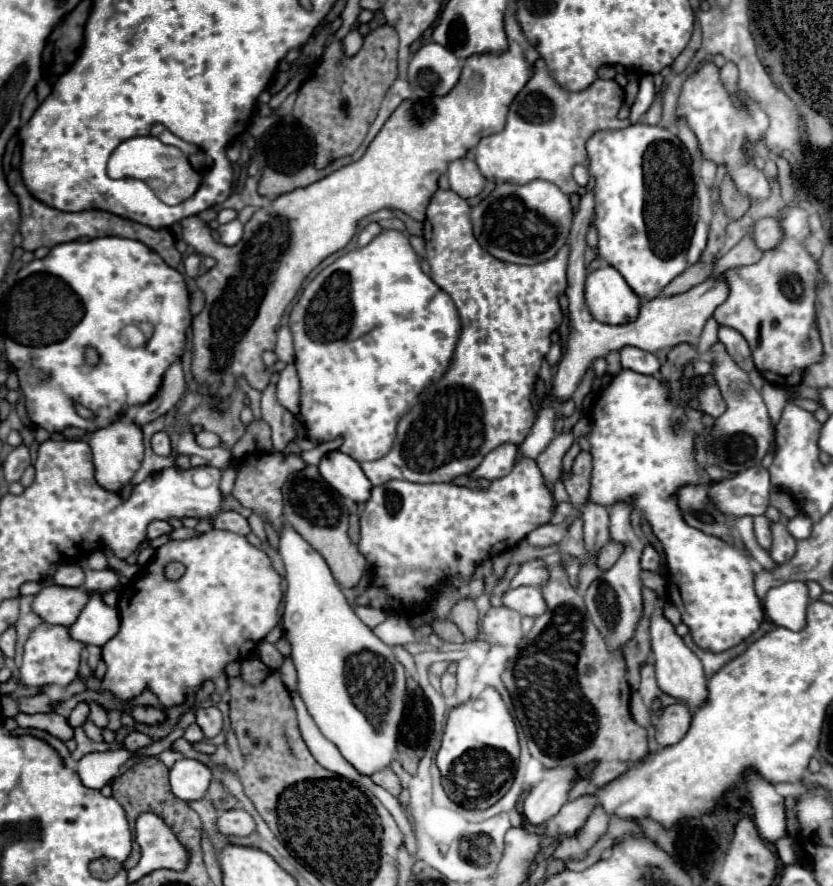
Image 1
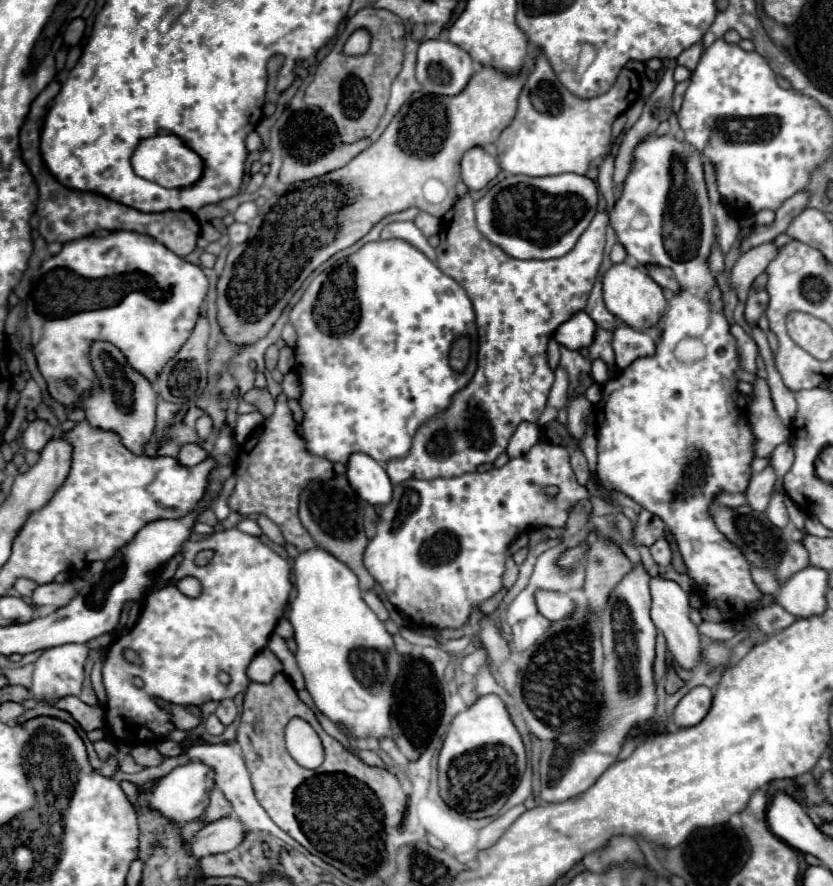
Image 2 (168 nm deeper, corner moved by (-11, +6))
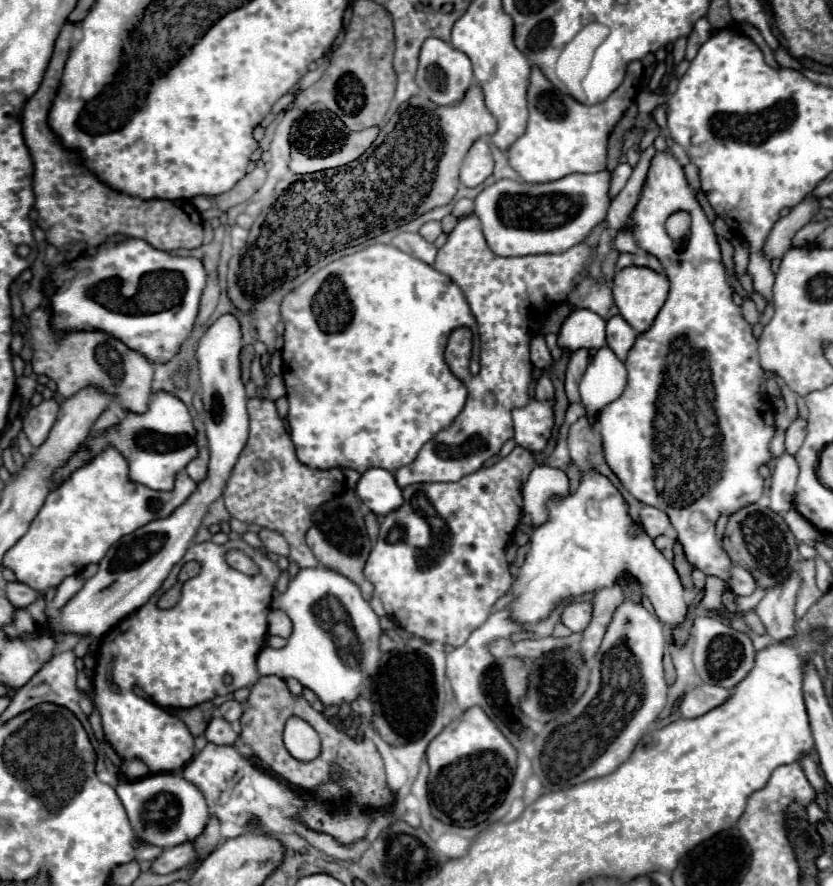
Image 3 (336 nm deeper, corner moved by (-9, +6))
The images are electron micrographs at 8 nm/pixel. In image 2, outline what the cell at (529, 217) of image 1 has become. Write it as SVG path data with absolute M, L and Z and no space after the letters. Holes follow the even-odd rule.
M512 175L476 201L480 233L514 259L554 259L566 255L590 225L598 207L596 183L584 175Z

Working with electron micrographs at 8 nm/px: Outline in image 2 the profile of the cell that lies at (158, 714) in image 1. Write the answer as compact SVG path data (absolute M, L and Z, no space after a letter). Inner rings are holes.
M174 705L172 709L166 709L170 713L170 721L176 729L182 729L182 731L190 731L194 729L202 715L200 715L200 709L198 707L182 707L182 705Z

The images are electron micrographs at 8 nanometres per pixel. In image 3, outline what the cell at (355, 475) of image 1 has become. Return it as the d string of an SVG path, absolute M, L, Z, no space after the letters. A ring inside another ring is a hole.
M368 469L358 481L360 501L374 511L376 515L388 515L402 505L402 489L396 485L396 479L386 469Z

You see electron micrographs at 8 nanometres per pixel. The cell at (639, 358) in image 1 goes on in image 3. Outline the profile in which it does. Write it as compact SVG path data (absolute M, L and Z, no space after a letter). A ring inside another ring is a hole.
M614 315L608 319L606 335L608 335L608 347L618 355L618 359L624 361L630 347L634 345L636 331L620 315Z

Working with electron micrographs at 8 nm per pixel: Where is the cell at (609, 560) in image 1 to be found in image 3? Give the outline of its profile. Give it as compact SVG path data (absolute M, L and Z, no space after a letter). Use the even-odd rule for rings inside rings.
M644 507L640 513L640 525L646 529L646 533L656 539L658 535L674 535L672 523L668 519L668 515L656 507Z

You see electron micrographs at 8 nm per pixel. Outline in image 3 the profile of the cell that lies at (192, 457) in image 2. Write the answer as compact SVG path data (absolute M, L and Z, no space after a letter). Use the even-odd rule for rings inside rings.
M200 449L198 457L188 463L186 473L188 473L196 483L200 483L200 481L206 479L206 473L208 473L208 459L210 459L208 449Z

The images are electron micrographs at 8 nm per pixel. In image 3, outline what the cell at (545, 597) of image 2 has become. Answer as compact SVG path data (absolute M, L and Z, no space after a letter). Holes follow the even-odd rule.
M584 601L570 603L562 613L562 623L570 631L584 631L592 619L592 605Z

